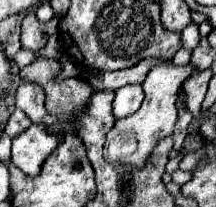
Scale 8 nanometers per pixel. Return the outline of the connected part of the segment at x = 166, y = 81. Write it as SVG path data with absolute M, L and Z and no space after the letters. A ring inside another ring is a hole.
M161 61L157 65L153 65L143 81L143 91L145 91L145 99L143 105L139 107L137 113L117 119L113 129L107 133L107 141L105 141L105 159L111 161L113 165L119 163L131 163L135 167L143 167L147 157L153 153L155 145L173 133L175 121L177 121L177 107L175 101L179 97L179 91L185 83L187 77L191 77L191 73L197 71L195 65L187 63L187 65L175 65L173 61Z

